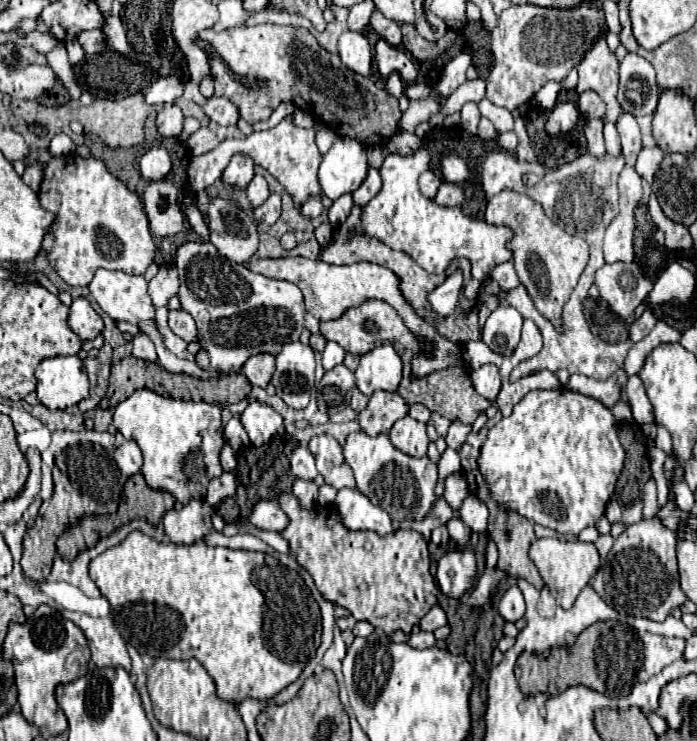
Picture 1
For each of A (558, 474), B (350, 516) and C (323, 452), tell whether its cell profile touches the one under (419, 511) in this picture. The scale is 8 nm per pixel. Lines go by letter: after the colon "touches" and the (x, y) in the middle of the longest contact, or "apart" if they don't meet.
A: apart
B: touches (375, 504)
C: touches (348, 466)

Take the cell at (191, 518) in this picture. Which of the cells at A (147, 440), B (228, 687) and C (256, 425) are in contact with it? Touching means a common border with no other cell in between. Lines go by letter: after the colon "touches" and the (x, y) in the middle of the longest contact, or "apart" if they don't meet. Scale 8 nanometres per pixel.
A: touches (190, 500)
B: touches (186, 544)
C: apart

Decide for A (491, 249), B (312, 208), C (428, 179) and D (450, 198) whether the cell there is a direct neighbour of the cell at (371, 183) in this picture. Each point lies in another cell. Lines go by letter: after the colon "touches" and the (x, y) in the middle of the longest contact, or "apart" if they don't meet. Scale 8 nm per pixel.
A: touches (378, 191)
B: apart
C: apart
D: apart

